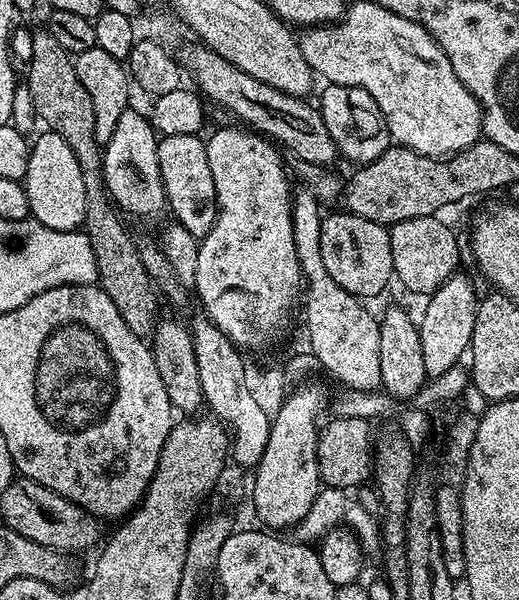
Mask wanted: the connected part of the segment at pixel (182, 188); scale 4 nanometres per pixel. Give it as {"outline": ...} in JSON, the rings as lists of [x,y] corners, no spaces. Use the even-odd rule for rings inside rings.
{"outline":[[[177,134],[164,136],[156,146],[161,166],[163,189],[167,195],[167,208],[172,212],[174,223],[185,226],[189,234],[202,238],[213,230],[219,216],[217,190],[213,186],[213,173],[209,170],[207,142],[202,135]]]}

